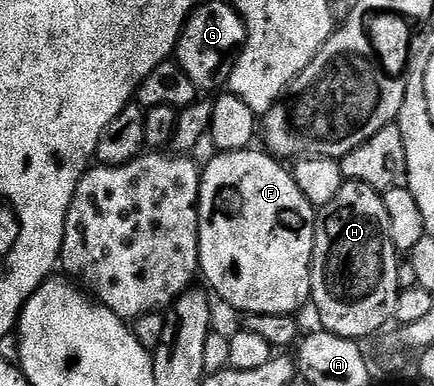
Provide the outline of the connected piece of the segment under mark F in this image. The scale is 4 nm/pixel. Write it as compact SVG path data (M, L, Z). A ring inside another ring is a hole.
M247 149L244 151L223 151L216 158L209 160L201 168L202 184L198 190L198 266L201 278L210 282L209 290L215 296L219 295L224 302L246 315L272 313L273 315L294 315L302 306L311 302L310 297L310 266L314 252L314 225L316 222L316 208L300 193L300 185L296 185L293 174L286 171L281 162L265 150Z

